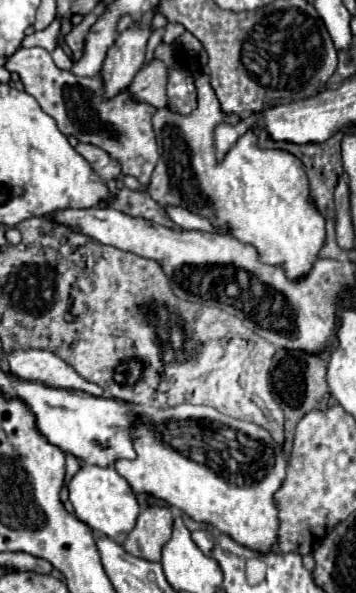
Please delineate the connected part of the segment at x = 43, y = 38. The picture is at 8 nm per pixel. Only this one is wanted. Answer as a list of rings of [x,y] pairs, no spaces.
[[[55,17],[53,23],[43,29],[43,31],[35,31],[33,35],[27,35],[21,43],[21,47],[43,47],[47,51],[53,51],[59,45],[59,37],[61,37],[61,17]]]

